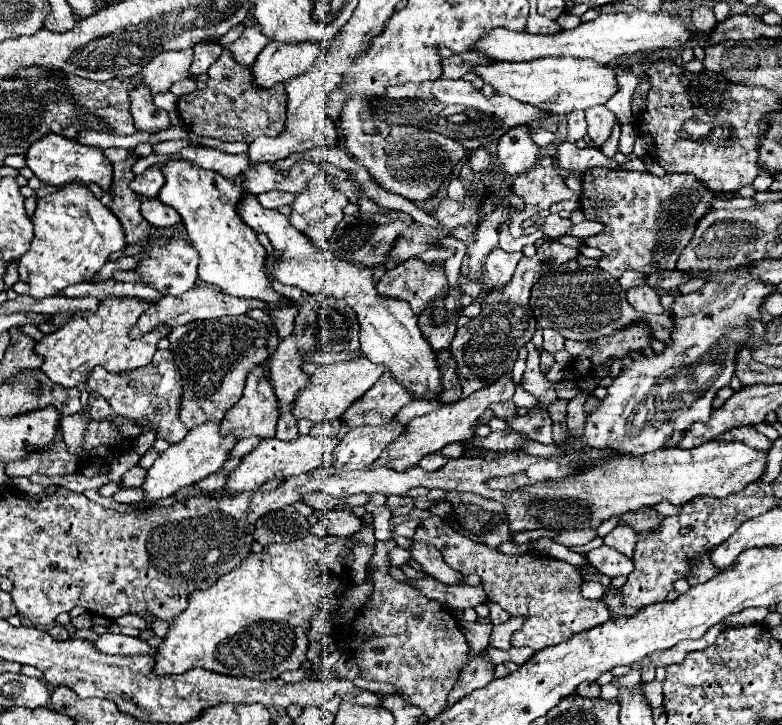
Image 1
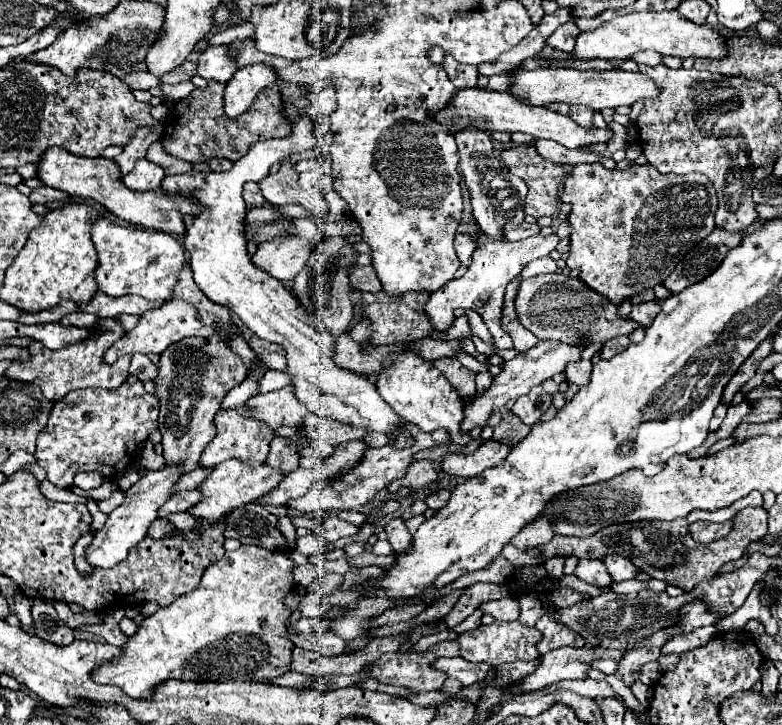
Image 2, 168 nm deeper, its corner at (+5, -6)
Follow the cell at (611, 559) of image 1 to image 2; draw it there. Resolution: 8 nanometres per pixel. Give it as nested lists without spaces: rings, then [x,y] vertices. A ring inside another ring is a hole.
[[[580,560],[576,570],[574,570],[574,576],[578,576],[580,580],[588,582],[588,584],[594,584],[594,586],[600,586],[600,588],[608,588],[612,584],[612,578],[608,576],[606,572],[606,566],[602,560]]]

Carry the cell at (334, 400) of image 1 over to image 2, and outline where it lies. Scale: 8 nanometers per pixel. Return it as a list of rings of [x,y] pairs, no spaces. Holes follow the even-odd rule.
[[[284,386],[276,392],[256,394],[244,402],[244,416],[266,422],[266,426],[276,432],[278,426],[298,426],[304,422],[308,410],[294,396],[292,386]]]

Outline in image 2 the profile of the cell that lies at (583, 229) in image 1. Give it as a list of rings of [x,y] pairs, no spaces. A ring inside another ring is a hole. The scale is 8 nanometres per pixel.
[[[550,234],[550,236],[532,236],[526,240],[518,240],[518,242],[494,242],[488,240],[486,244],[480,244],[472,256],[472,264],[468,268],[468,272],[462,278],[454,278],[450,282],[446,282],[440,290],[436,290],[434,294],[430,294],[430,300],[426,302],[426,316],[432,324],[434,330],[446,332],[452,328],[454,324],[454,310],[462,308],[462,310],[474,310],[482,316],[484,324],[488,326],[490,332],[498,330],[498,322],[502,316],[502,302],[504,302],[504,292],[506,292],[506,284],[522,272],[522,268],[534,260],[534,258],[544,258],[548,256],[558,244],[558,236]]]

